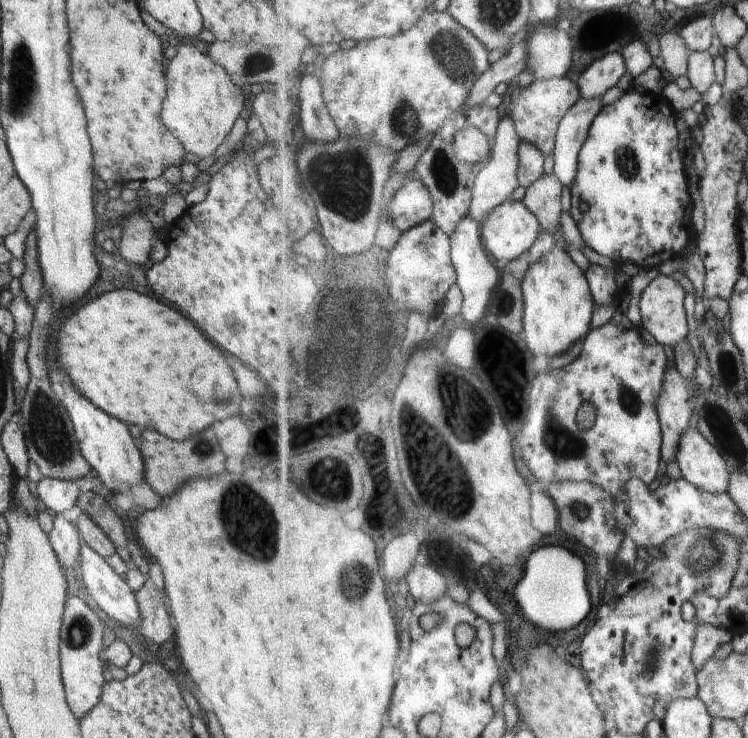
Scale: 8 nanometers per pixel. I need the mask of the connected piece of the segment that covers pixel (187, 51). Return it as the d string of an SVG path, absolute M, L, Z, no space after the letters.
M190 40L177 41L176 44L178 44L176 60L172 60L170 66L166 68L166 82L168 82L166 92L168 94L162 102L160 116L164 126L167 126L168 130L178 138L186 153L190 152L201 159L208 158L225 141L236 119L242 114L246 90L237 87L227 70L224 70L224 67L213 61L207 54L203 54L194 44L190 43Z

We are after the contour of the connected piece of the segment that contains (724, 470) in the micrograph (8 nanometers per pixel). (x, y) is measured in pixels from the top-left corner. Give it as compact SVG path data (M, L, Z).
M695 426L682 436L676 460L683 476L700 490L720 494L731 489L732 472L727 459Z

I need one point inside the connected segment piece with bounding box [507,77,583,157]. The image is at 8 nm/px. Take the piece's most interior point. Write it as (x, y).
(538, 110)

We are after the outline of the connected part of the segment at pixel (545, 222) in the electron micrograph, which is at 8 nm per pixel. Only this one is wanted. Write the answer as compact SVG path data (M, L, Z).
M556 172L544 174L534 186L527 189L524 202L540 219L543 230L554 235L562 229L564 206L564 184Z

